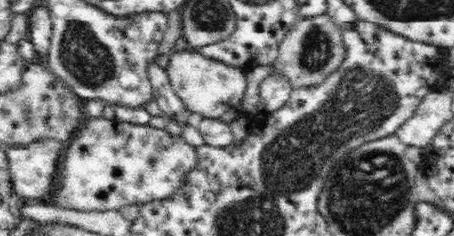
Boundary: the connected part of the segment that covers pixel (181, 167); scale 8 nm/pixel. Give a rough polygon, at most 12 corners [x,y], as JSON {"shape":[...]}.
{"shape":[[86,116],[47,204],[118,211],[177,194],[197,148]]}

